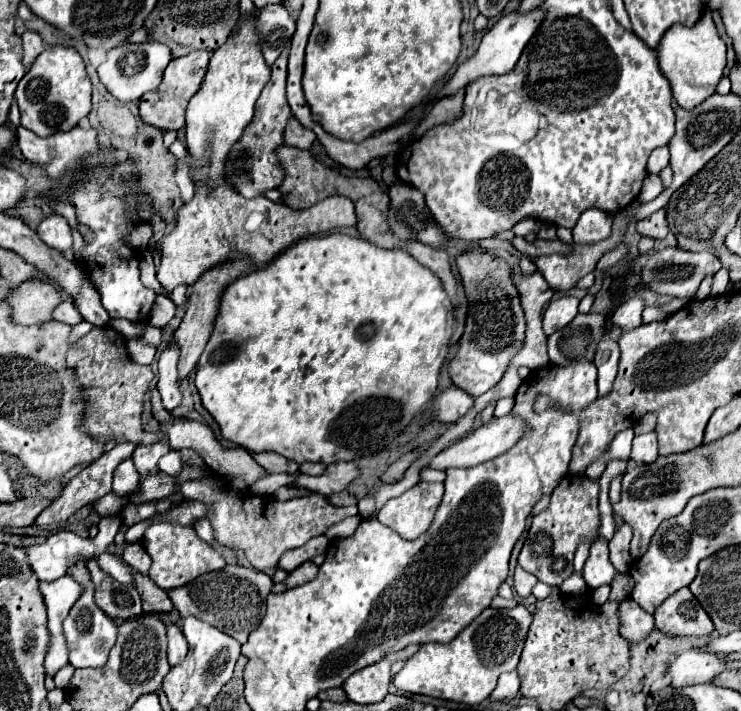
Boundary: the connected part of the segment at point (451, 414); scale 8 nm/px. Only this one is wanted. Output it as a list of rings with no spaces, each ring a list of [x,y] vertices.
[[[449,386],[445,392],[441,392],[437,398],[435,398],[435,418],[439,422],[445,422],[445,424],[453,424],[457,422],[459,418],[463,418],[475,404],[475,398],[469,396],[467,392],[463,392],[461,388],[455,388],[455,386]]]

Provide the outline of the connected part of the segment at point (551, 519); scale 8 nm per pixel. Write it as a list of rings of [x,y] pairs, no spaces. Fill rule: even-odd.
[[[567,474],[551,494],[547,510],[537,514],[531,522],[527,540],[519,554],[519,566],[535,574],[549,586],[559,586],[573,574],[573,554],[583,540],[595,540],[599,536],[601,512],[597,506],[599,480],[591,480],[581,474]]]

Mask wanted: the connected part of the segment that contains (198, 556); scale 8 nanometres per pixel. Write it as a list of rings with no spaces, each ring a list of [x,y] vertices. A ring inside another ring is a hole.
[[[169,510],[157,512],[159,520],[153,520],[149,528],[143,534],[141,546],[153,560],[153,570],[149,570],[149,578],[163,590],[171,590],[175,586],[183,586],[191,580],[195,580],[201,574],[213,572],[213,570],[223,570],[227,566],[225,558],[213,550],[207,542],[203,542],[193,526],[181,526],[171,520],[165,520]]]

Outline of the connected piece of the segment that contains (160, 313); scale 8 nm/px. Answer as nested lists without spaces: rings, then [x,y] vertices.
[[[157,296],[149,314],[149,324],[155,328],[165,328],[175,314],[175,304],[167,296]]]

